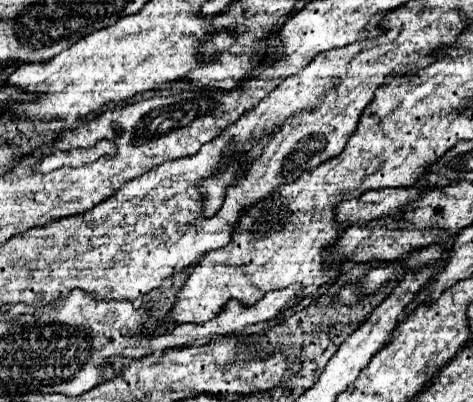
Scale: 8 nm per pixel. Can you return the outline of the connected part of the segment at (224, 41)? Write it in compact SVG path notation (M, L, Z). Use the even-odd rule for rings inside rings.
M218 32L216 36L214 36L214 44L216 44L216 48L218 50L226 50L226 48L230 48L232 44L236 42L236 36L232 36L230 32Z

